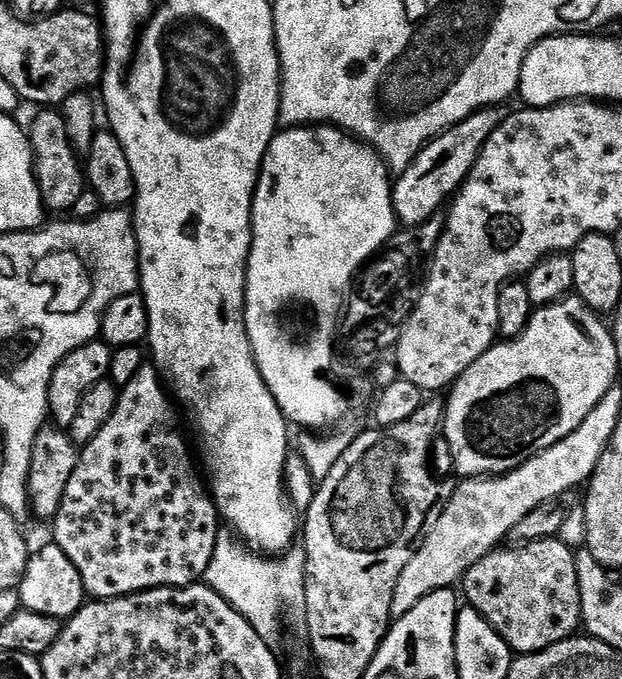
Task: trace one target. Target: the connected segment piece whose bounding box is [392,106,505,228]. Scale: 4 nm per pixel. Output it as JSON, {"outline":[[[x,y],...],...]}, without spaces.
{"outline":[[[499,107],[479,108],[453,128],[448,128],[436,139],[424,146],[404,172],[395,177],[392,186],[392,205],[397,221],[416,228],[424,224],[440,207],[443,209],[455,197],[470,174],[474,162],[478,162],[482,146],[494,130],[504,121],[505,113]]]}

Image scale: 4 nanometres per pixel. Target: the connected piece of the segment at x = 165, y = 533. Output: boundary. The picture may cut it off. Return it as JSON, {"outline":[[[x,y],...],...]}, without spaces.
{"outline":[[[142,367],[138,370],[138,374],[134,374],[134,382],[120,389],[118,406],[114,406],[114,414],[110,414],[110,422],[106,422],[106,426],[102,426],[102,430],[94,434],[89,444],[79,449],[80,457],[74,466],[74,474],[70,474],[70,482],[66,482],[66,494],[62,494],[62,502],[58,506],[50,527],[56,535],[53,536],[54,543],[62,550],[62,554],[66,554],[66,558],[70,558],[70,562],[74,562],[78,574],[82,574],[82,586],[85,593],[92,600],[116,600],[120,596],[132,596],[136,592],[145,592],[151,588],[187,588],[189,584],[203,581],[206,566],[210,566],[216,537],[222,531],[222,517],[216,510],[216,501],[212,498],[201,469],[198,464],[198,469],[196,469],[196,464],[192,461],[192,452],[188,449],[188,440],[184,437],[183,430],[180,429],[180,420],[176,417],[175,407],[177,408],[177,405],[160,373],[155,367]]]}

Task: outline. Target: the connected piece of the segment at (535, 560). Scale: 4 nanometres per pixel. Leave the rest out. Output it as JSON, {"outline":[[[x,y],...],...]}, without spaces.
{"outline":[[[563,539],[535,540],[519,546],[504,546],[486,554],[479,560],[462,581],[467,607],[478,610],[494,630],[508,643],[516,654],[541,652],[563,640],[573,639],[581,631],[582,606],[578,594],[578,570],[576,552],[563,544]]]}

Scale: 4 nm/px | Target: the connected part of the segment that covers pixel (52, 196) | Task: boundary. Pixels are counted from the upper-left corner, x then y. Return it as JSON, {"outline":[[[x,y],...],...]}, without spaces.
{"outline":[[[40,110],[32,120],[32,128],[27,129],[28,140],[32,144],[32,157],[36,167],[36,181],[49,213],[71,213],[78,198],[86,191],[86,172],[81,157],[73,150],[70,137],[66,135],[63,111]]]}

